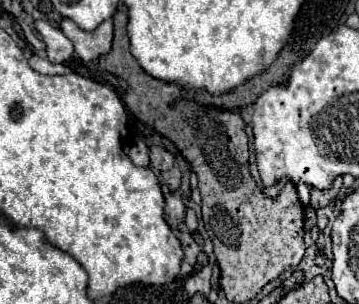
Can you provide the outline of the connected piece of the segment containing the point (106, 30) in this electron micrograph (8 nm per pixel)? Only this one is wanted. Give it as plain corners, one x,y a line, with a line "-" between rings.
71,19
61,21
61,31
65,33
67,39
73,41
75,53
83,61
93,61
105,53
111,51
111,41
113,41
113,19
103,21
93,33
79,29

